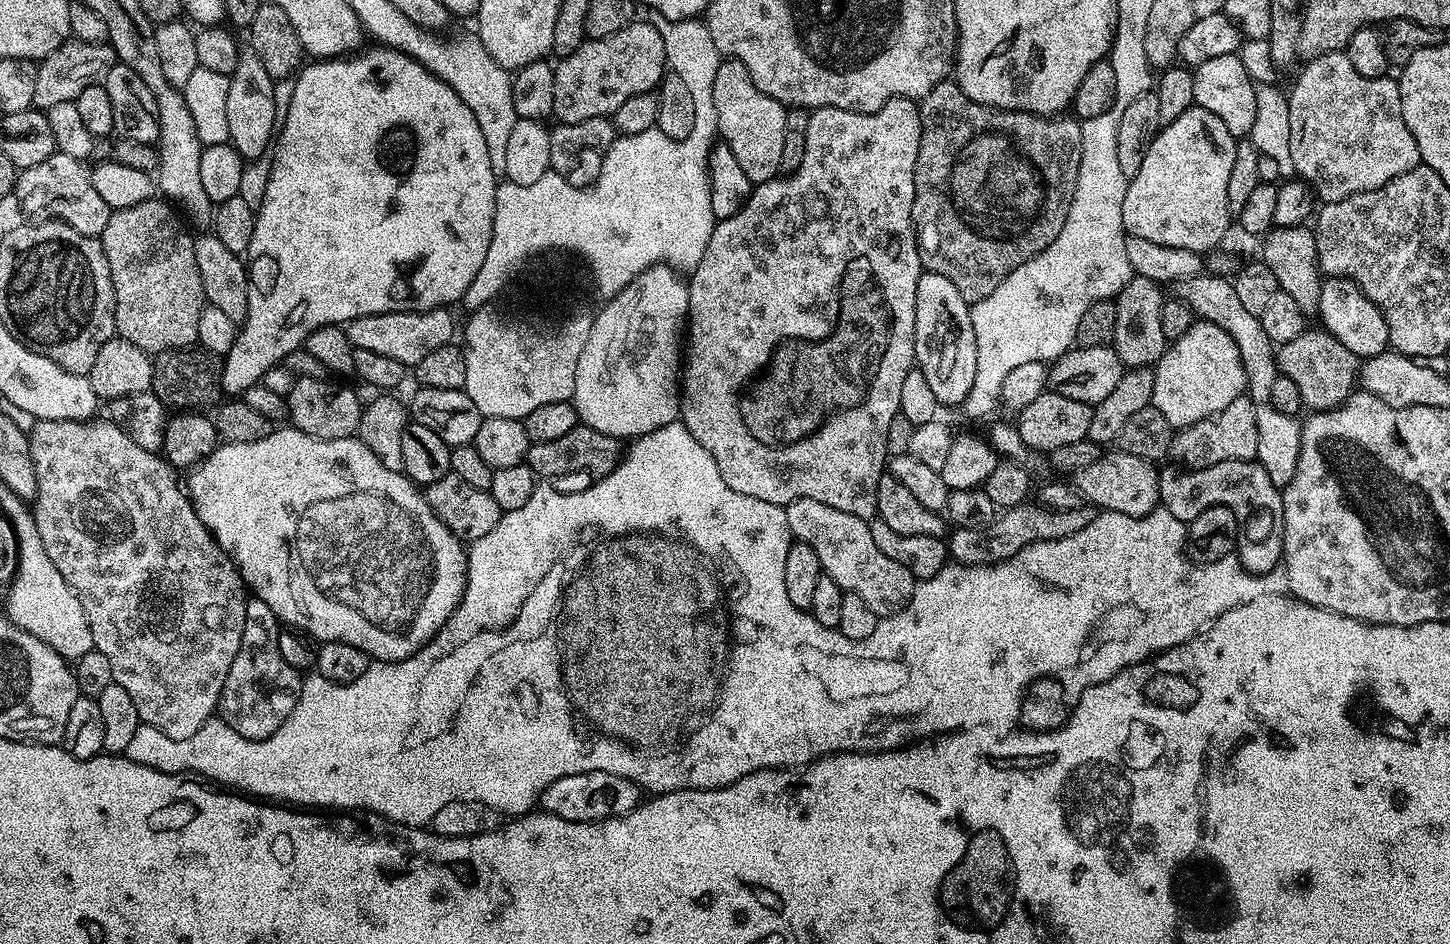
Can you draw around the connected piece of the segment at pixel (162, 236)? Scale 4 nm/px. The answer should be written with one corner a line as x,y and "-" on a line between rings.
153,198
146,202
138,202
138,206
126,206
112,211
110,222
106,222
106,230
102,230
102,234
98,237
106,254
106,266
110,266
110,282
114,286
116,295
116,336
126,342
134,342
134,346
149,354
191,349
198,341
198,318
202,318
202,310
206,307
202,290
202,274
198,274
198,258
194,258
194,236
186,224
184,229
183,222
176,215
178,215
177,209
167,199

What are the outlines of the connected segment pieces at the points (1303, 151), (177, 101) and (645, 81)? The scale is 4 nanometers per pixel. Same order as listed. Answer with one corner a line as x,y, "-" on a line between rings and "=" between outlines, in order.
1347,51
1322,54
1307,61
1296,80
1296,85
1287,93
1290,112
1290,155
1293,158
1295,175
1307,181
1324,204
1333,204
1342,198
1350,198
1359,192
1385,188
1391,180
1406,174
1421,163
1418,142
1406,126
1402,114
1400,85
1391,75
1378,78
1362,78
1354,70
=
158,46
152,47
152,60
144,60
138,68
136,64
130,65
130,70
150,86
150,94
154,94
154,102
158,106
158,126
160,127
160,138
158,151
160,153
160,167
158,169
158,188
165,197
177,209
186,211
192,215
191,227
196,230
208,230
214,224
214,203
206,194
205,187
201,183
201,171
198,170
199,156
202,143
198,130
195,128
194,117
187,105
183,91
177,85
171,84
162,74
162,66
158,62
=
651,22
627,24
618,34
597,40
585,39
574,54
563,57
554,68
554,110
552,116
561,124
586,122
586,118
611,117
622,106
622,102
635,96
651,93
666,75
666,57
662,46
662,34

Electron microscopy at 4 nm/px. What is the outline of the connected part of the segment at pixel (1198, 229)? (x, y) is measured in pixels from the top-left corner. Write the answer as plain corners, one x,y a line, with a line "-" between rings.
1197,106
1186,110
1186,114
1182,114
1182,118
1163,125
1160,133
1154,138
1150,150
1146,150
1146,159
1143,160
1138,174
1134,174
1129,179
1126,198
1122,202
1122,222
1124,223
1125,233
1129,236
1147,238
1149,242
1158,242
1161,246
1178,246
1182,250
1194,250
1201,254
1211,253
1213,249
1219,245
1216,243
1228,232
1230,213
1228,211
1228,199
1226,198
1226,185
1230,182
1230,169
1234,167
1234,150
1236,149
1237,143
1237,137
1232,136
1231,132
1227,130
1227,126
1225,126
1218,117
1212,114
1210,110

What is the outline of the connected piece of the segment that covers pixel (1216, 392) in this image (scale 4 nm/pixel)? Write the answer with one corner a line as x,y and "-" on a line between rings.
1200,318
1192,323
1186,330
1186,334
1182,334
1182,338
1171,341
1165,347
1159,360
1156,361
1151,407
1162,410
1162,414
1166,414
1166,422
1170,422
1173,429
1179,430
1194,422
1202,422
1221,412
1226,406
1230,406
1230,402
1234,402
1234,398
1245,395
1247,382
1242,358
1238,354
1238,346
1234,342
1234,338
1222,326
1211,324
1210,321

